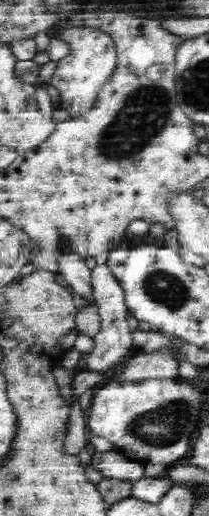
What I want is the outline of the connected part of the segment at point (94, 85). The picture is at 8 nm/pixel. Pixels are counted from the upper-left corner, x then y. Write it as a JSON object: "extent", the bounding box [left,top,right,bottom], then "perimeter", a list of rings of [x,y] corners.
{"extent":[50,25,117,120],"perimeter":[[[61,25],[56,37],[67,42],[71,52],[67,58],[59,60],[50,86],[55,87],[61,93],[61,102],[58,108],[67,111],[71,120],[81,118],[81,114],[92,110],[103,84],[110,80],[112,73],[116,70],[117,56],[113,39],[109,34],[103,33],[103,30],[73,25]]]}

